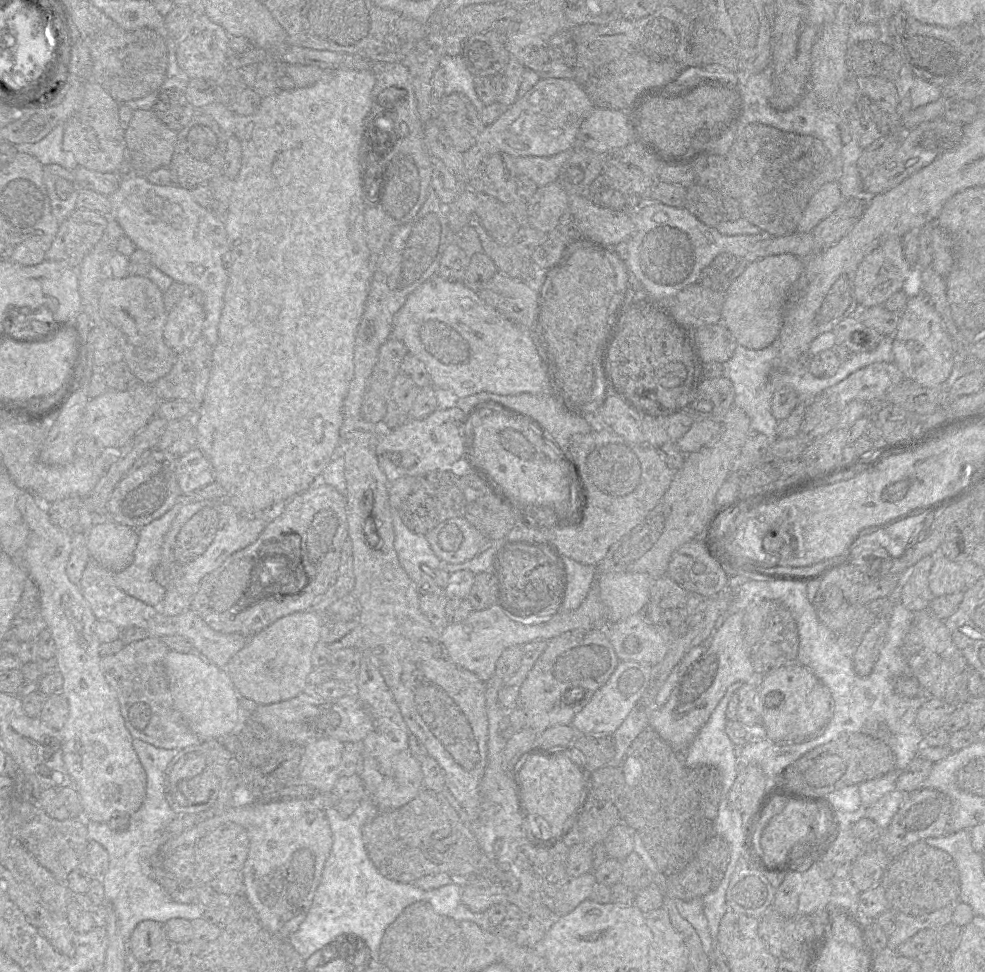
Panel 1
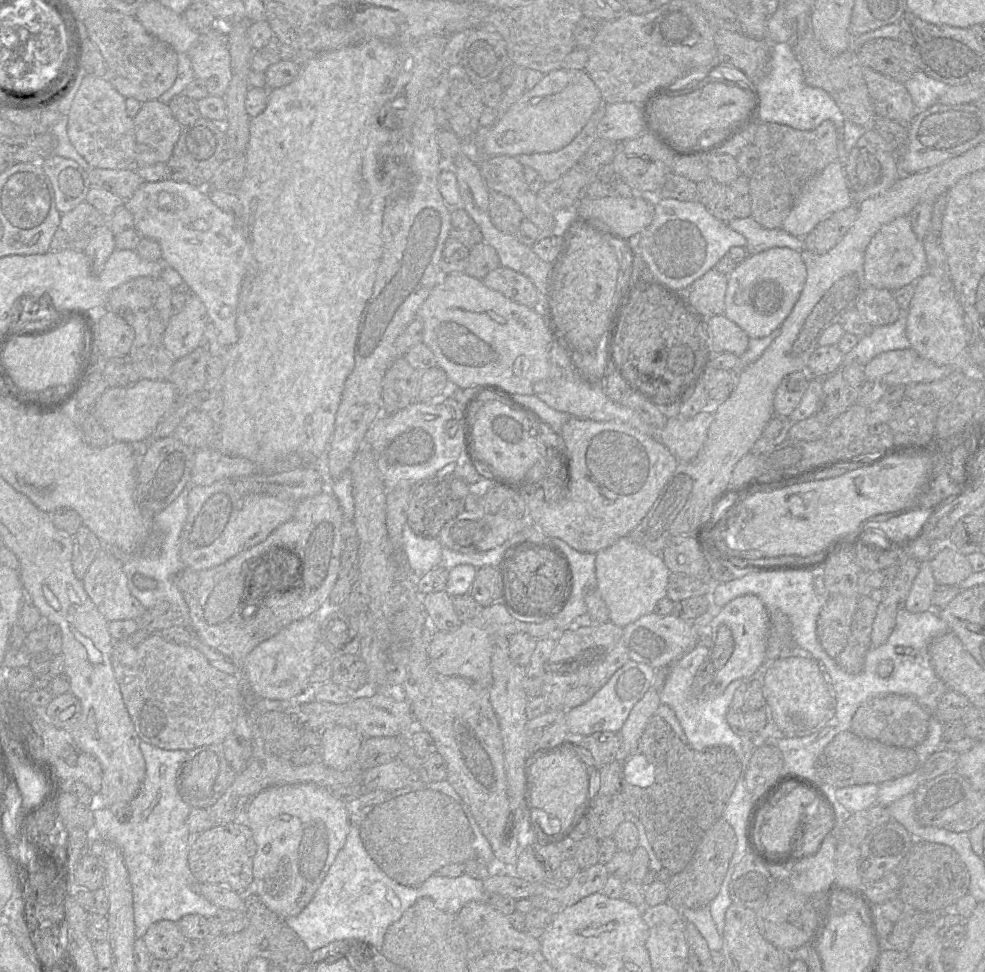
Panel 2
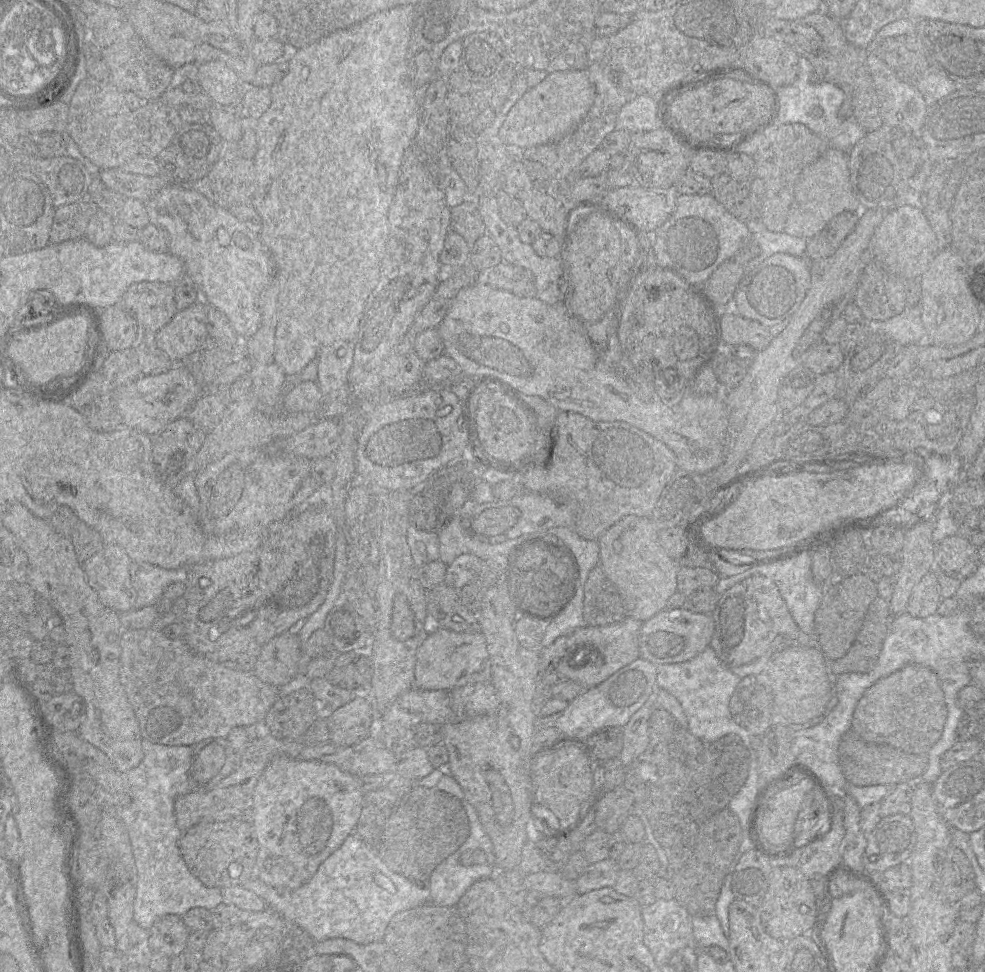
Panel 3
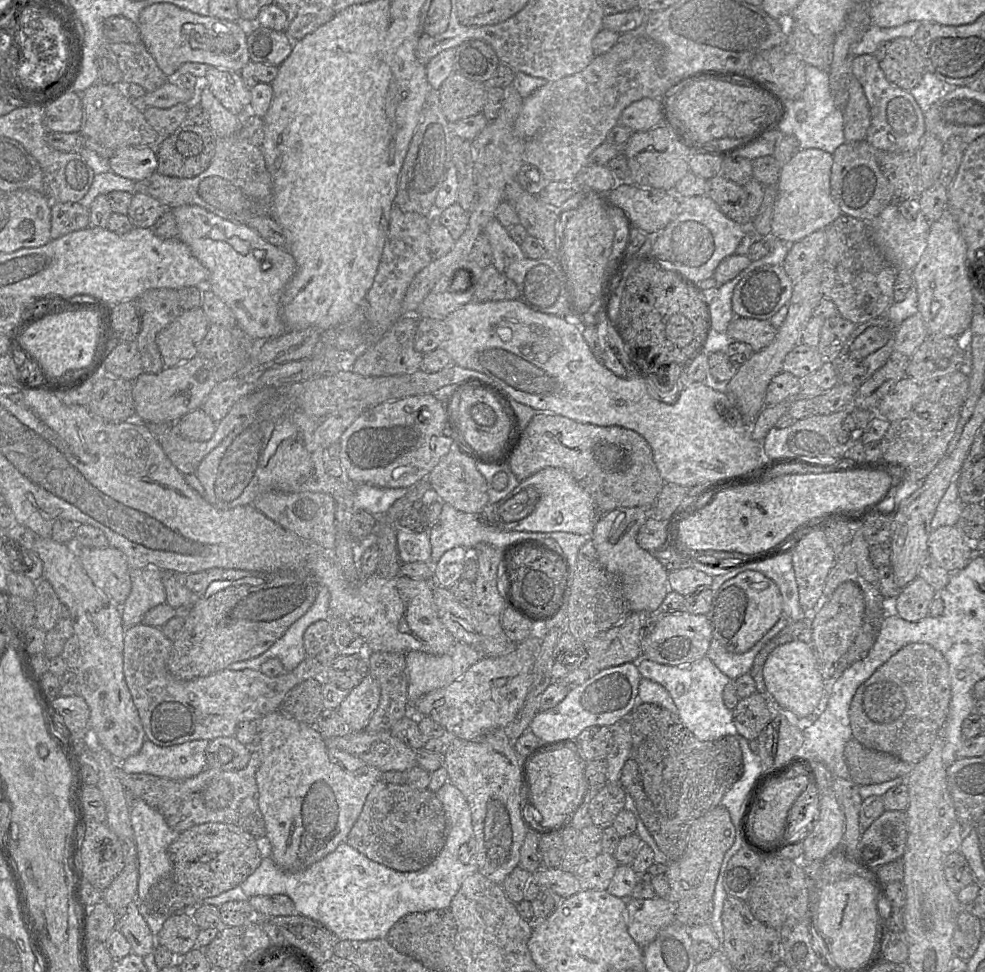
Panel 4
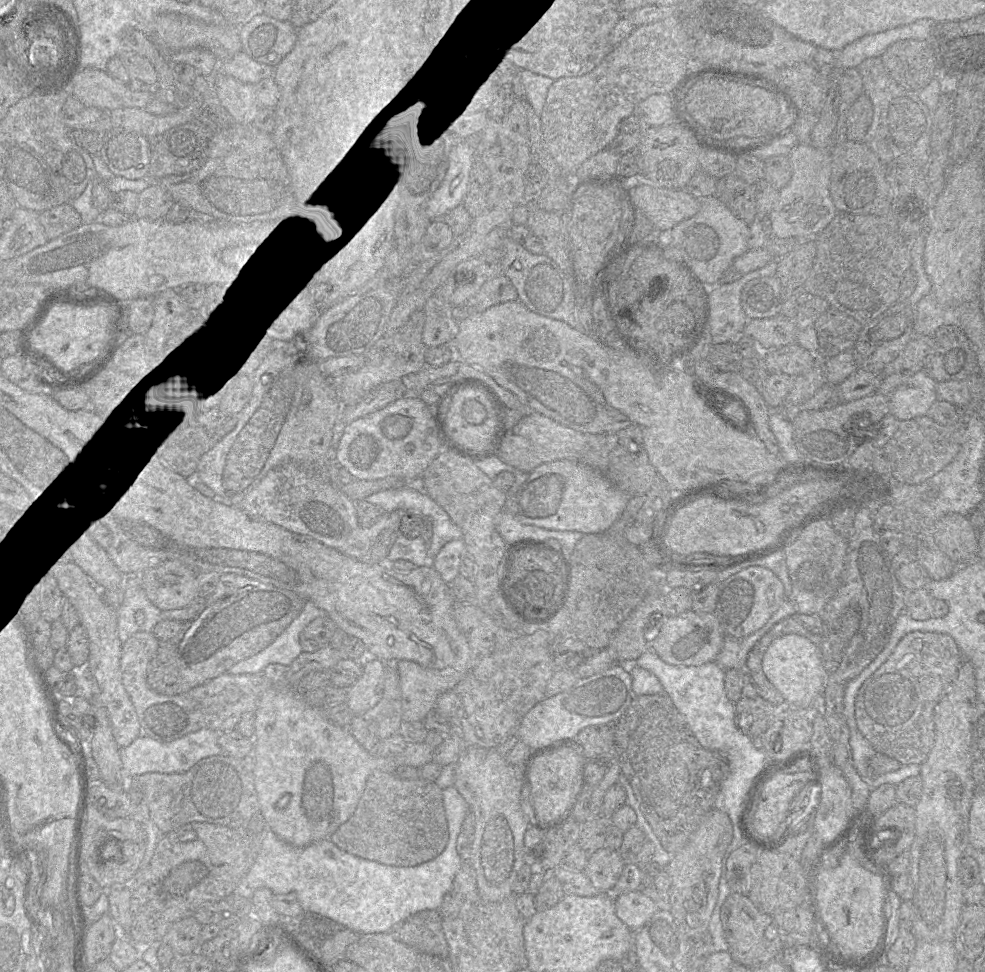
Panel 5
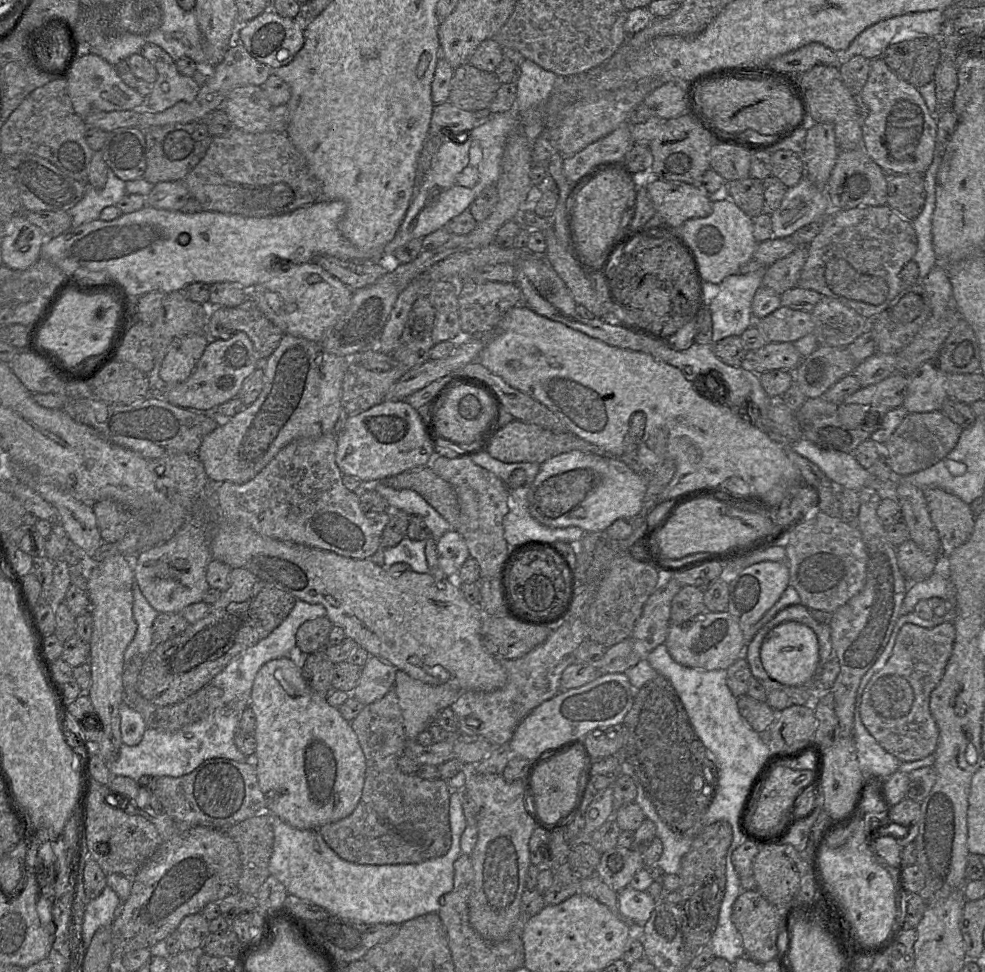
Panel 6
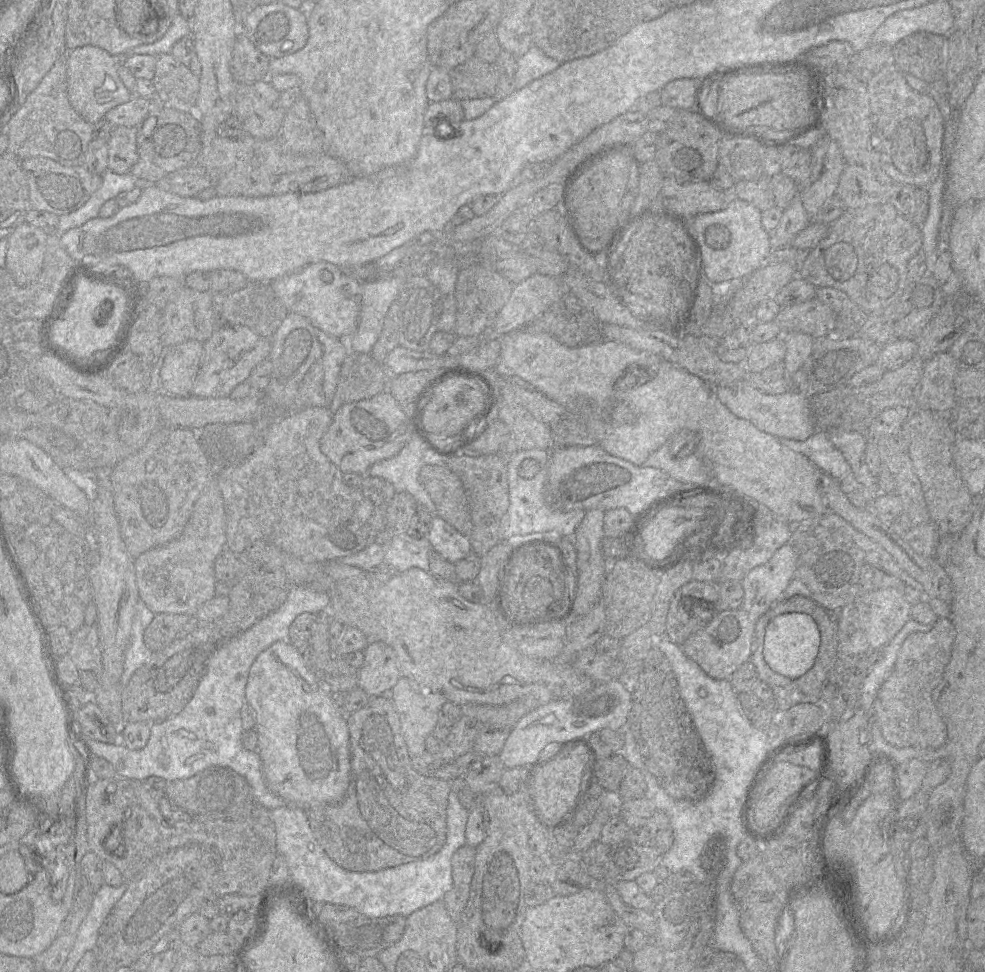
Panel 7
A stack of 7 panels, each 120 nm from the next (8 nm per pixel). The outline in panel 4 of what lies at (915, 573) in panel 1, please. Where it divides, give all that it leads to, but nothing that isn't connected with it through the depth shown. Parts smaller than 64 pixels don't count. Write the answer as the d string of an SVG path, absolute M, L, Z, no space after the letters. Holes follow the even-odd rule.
M917 577L894 600L895 612L909 622L918 622L929 615L936 590L924 579Z

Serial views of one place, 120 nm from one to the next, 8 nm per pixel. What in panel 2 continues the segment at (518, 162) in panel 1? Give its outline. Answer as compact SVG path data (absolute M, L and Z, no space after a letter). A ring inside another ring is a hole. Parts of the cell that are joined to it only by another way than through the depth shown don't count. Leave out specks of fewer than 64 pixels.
M603 102L580 133L567 146L553 152L521 154L516 158L523 166L535 169L546 183L557 180L575 166L598 139L597 128L605 114Z

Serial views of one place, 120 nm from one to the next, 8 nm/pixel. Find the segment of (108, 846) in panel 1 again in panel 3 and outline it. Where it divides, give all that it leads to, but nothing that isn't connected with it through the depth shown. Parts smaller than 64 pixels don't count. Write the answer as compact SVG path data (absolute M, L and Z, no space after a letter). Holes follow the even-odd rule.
M142 739L144 753L141 763L126 772L128 793L132 802L126 807L114 807L116 815L125 825L133 852L137 870L137 891L134 900L134 921L142 928L150 930L152 926L166 915L183 917L193 908L206 908L210 911L223 903L222 888L205 886L187 867L179 849L179 838L183 833L176 823L174 802L177 797L193 791L193 780L189 775L192 746L168 746Z

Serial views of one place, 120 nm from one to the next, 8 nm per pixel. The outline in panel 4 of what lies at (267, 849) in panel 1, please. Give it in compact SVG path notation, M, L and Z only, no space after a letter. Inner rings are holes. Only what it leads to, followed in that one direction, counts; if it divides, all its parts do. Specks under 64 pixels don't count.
M280 711L271 712L258 720L258 742L258 809L265 821L265 839L270 846L270 857L282 870L303 870L346 841L369 792L381 780L382 771L346 751L328 747L314 725L292 719Z

